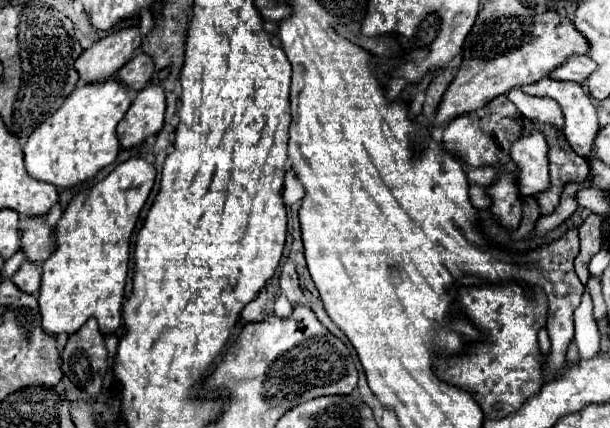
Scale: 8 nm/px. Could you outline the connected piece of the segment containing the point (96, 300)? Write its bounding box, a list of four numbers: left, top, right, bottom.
[38,158,156,336]

